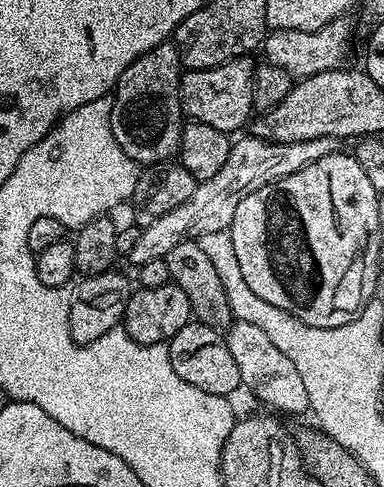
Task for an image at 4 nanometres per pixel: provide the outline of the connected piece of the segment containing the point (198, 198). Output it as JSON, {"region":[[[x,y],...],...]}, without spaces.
{"region":[[[318,137],[310,141],[290,141],[289,143],[275,143],[269,139],[236,139],[230,149],[230,157],[226,157],[226,165],[214,173],[214,177],[197,182],[194,193],[190,193],[190,201],[178,205],[178,209],[170,209],[162,217],[154,220],[149,227],[143,228],[134,249],[126,256],[127,262],[133,263],[133,268],[146,265],[146,261],[163,259],[174,245],[181,239],[195,239],[199,241],[206,233],[218,233],[231,228],[234,221],[234,209],[242,202],[242,197],[262,189],[262,185],[270,185],[282,177],[290,177],[290,173],[298,173],[306,165],[318,161],[327,155],[335,155],[341,150],[339,139]]]}

